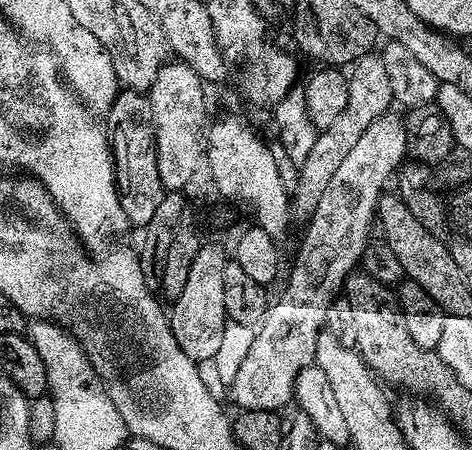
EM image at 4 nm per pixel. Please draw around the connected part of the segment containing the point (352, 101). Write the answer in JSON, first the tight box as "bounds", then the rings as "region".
{"bounds":[291,53,394,217],"region":[[[370,53],[359,57],[348,68],[349,84],[347,85],[347,106],[339,118],[327,129],[319,132],[317,140],[307,154],[307,159],[301,163],[297,172],[298,184],[291,192],[291,211],[294,216],[308,217],[315,213],[315,205],[319,205],[319,197],[327,189],[327,181],[331,181],[335,169],[351,153],[351,148],[357,144],[359,137],[367,130],[367,125],[375,121],[375,117],[386,114],[390,110],[389,103],[394,102],[391,93],[391,81],[387,77],[387,69],[383,65],[380,54]]]}

